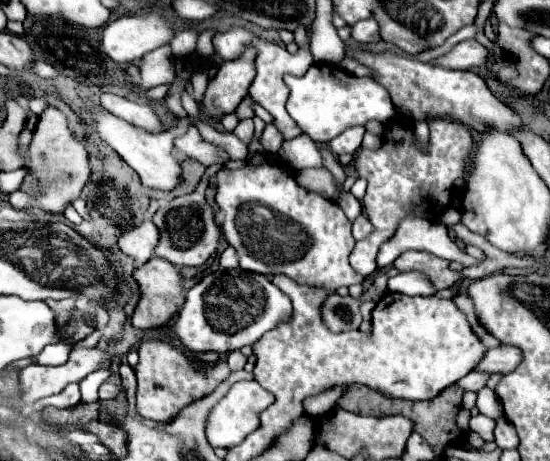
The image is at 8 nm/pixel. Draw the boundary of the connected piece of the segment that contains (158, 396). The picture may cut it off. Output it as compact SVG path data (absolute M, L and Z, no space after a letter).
M149 340L139 344L139 364L133 368L137 376L137 402L135 410L139 416L155 422L171 422L189 404L209 396L215 388L225 382L231 374L227 362L201 364L189 360L183 350L175 348L165 340Z

